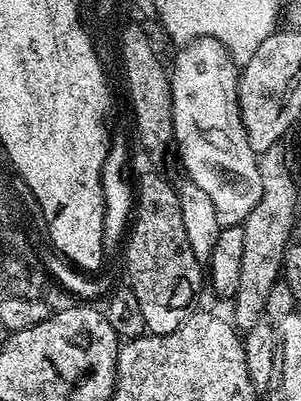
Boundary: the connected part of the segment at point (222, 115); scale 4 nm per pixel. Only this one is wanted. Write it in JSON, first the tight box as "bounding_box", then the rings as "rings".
{"bounding_box":[171,36,265,225],"rings":[[[199,36],[180,45],[171,63],[173,138],[181,151],[184,175],[211,198],[224,225],[241,224],[265,193],[265,176],[259,153],[249,141],[237,96],[239,65],[213,36]]]}

